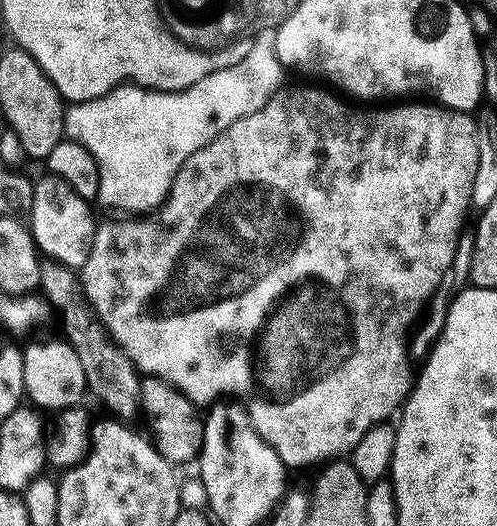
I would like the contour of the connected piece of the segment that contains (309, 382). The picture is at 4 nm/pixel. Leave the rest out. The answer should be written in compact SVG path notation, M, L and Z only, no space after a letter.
M312 85L316 87L288 86L281 86L279 91L272 94L270 101L266 101L266 105L262 105L262 109L258 109L258 113L250 113L246 117L234 121L234 125L230 125L222 134L214 137L214 141L210 141L205 147L198 149L198 153L194 153L183 163L172 182L172 192L169 193L162 207L164 223L168 227L155 227L152 223L140 223L144 221L101 222L97 226L96 236L92 239L92 248L82 268L82 286L89 303L96 310L96 314L99 315L101 323L104 324L112 340L127 353L137 371L144 375L156 375L159 379L173 383L189 401L197 405L208 405L225 393L235 393L247 407L256 432L272 446L274 453L278 453L285 468L292 469L292 467L308 467L311 463L318 465L335 457L347 456L354 449L354 445L358 445L358 441L362 441L362 433L366 433L366 429L391 420L393 418L391 415L395 416L403 408L408 396L411 395L414 386L414 371L408 368L408 363L410 364L408 354L410 328L421 318L422 312L428 306L428 299L440 288L440 282L444 280L446 269L454 267L456 262L455 249L459 243L459 235L466 227L464 214L470 211L471 189L478 168L478 137L476 136L477 120L469 112L453 111L450 107L441 107L432 101L404 101L401 102L404 103L401 107L372 105L369 106L372 108L367 111L364 108L367 106L353 105L341 98L339 94L320 85Z

